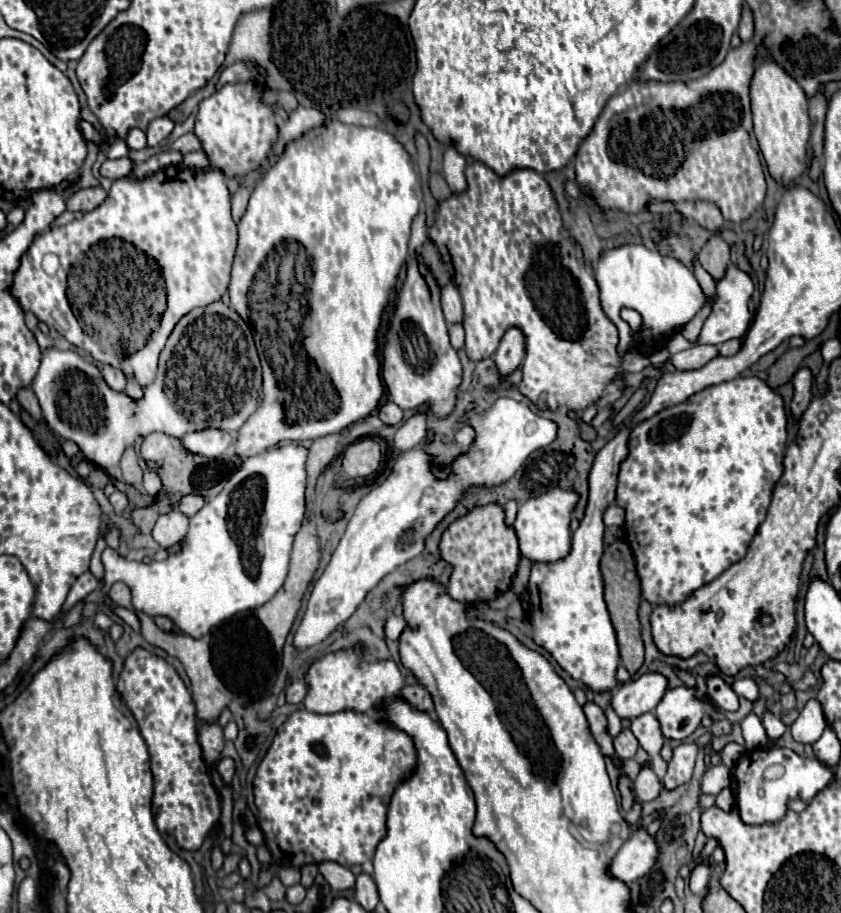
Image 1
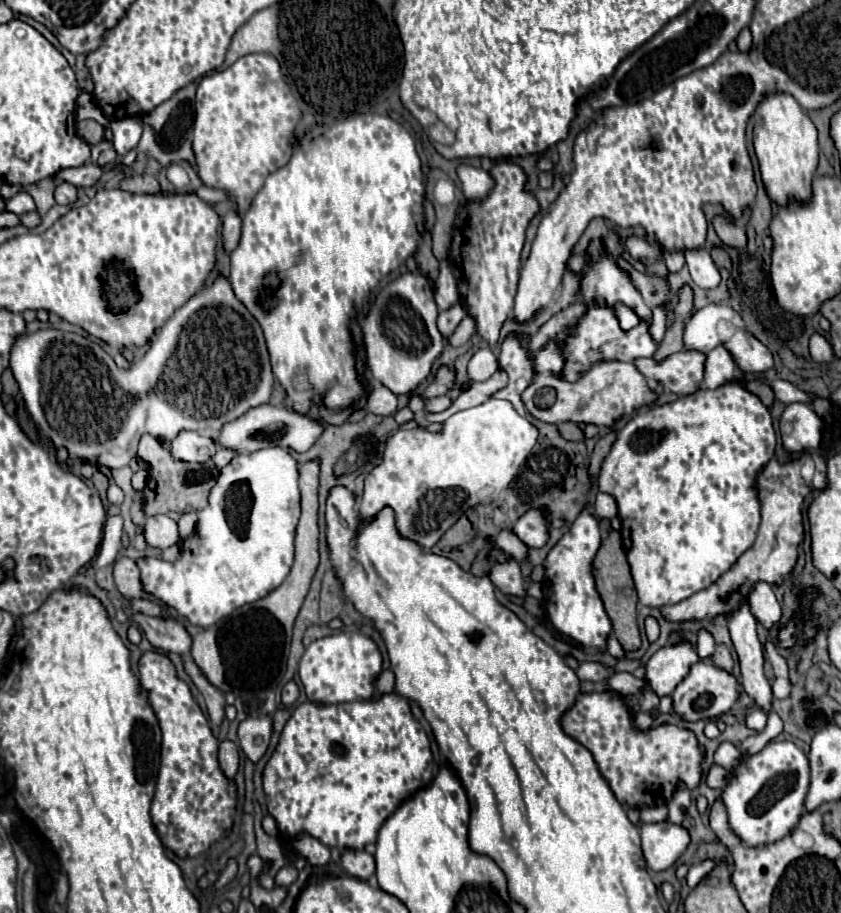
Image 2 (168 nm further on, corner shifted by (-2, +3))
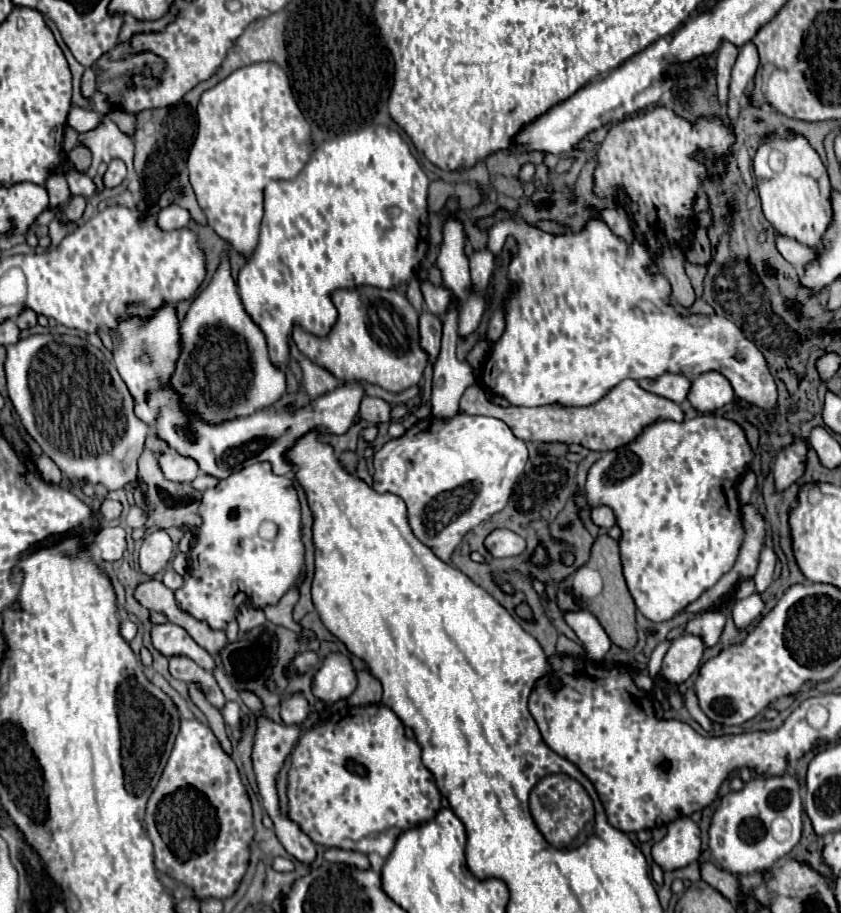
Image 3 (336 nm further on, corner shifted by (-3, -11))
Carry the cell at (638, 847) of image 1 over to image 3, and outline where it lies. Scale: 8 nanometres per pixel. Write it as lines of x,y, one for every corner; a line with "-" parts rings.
677,818
667,826
667,836
653,846
653,858
663,870
677,870
701,854
701,830
691,818

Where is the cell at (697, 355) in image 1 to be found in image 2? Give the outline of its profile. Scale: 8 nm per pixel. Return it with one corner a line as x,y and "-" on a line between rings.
682,350
682,362
660,364
660,368
650,358
634,360
634,366
642,372
644,378
662,382
662,386
674,394
692,394
698,390
704,380
704,364
706,354
698,350

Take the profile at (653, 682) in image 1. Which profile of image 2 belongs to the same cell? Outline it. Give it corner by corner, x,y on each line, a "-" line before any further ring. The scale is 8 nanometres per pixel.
682,642
678,646
666,646
660,648
646,664
646,682
650,690
662,698
674,692
674,688
682,682
690,666
698,662
696,650

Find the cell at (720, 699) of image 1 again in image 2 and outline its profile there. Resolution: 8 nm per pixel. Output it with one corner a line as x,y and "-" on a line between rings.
706,630
698,632
698,646
696,646
696,650
698,650
700,660
708,660
714,654
714,640
712,640
712,636

